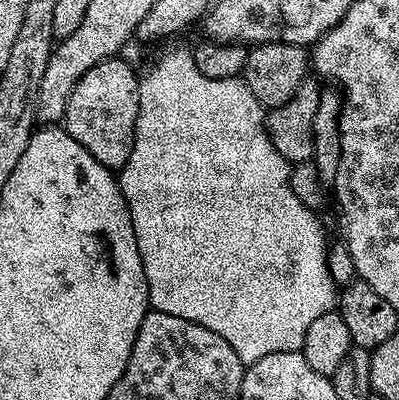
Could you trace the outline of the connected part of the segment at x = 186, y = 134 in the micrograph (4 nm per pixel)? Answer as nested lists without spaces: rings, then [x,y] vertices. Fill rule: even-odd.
[[[167,50],[139,79],[139,111],[137,112],[137,128],[135,129],[135,139],[133,140],[133,148],[129,152],[129,160],[118,171],[117,177],[119,187],[125,196],[125,204],[129,208],[129,216],[133,220],[133,232],[137,236],[137,248],[141,252],[141,264],[145,268],[145,280],[147,281],[147,301],[150,309],[160,310],[161,312],[169,312],[169,316],[181,316],[181,320],[189,320],[193,324],[201,324],[201,328],[209,328],[209,332],[217,332],[217,336],[221,336],[221,340],[225,340],[229,344],[229,348],[233,348],[233,352],[237,352],[237,356],[243,361],[244,367],[253,365],[257,360],[262,360],[264,356],[273,356],[273,352],[293,352],[294,350],[302,351],[305,344],[305,332],[309,332],[309,327],[313,324],[313,320],[317,320],[317,316],[321,316],[325,312],[335,310],[337,306],[337,283],[333,280],[333,276],[329,272],[329,264],[327,263],[327,251],[329,249],[329,241],[323,235],[323,226],[319,223],[320,215],[316,211],[305,208],[305,204],[301,204],[301,200],[297,200],[297,196],[293,196],[293,188],[291,187],[291,167],[292,163],[285,160],[285,156],[281,156],[281,152],[277,152],[277,148],[273,148],[273,140],[269,140],[267,135],[267,123],[265,121],[265,107],[257,100],[257,96],[253,96],[253,92],[249,92],[247,83],[242,77],[230,78],[229,80],[209,80],[209,76],[204,76],[198,70],[197,64],[193,64],[193,56],[191,50]]]

